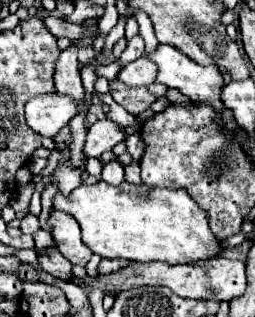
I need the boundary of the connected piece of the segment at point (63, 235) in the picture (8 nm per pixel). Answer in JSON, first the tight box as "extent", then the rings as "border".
{"extent":[51,211,93,265],"border":[[[51,211],[51,225],[53,225],[53,239],[57,249],[73,263],[73,265],[87,265],[93,251],[81,241],[81,229],[71,215],[61,211]]]}

